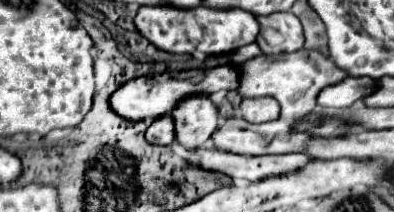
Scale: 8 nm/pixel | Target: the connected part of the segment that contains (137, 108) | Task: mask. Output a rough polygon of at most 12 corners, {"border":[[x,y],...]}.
{"border":[[240,66],[140,76],[110,108],[126,120],[160,118],[190,94],[238,90]]}

